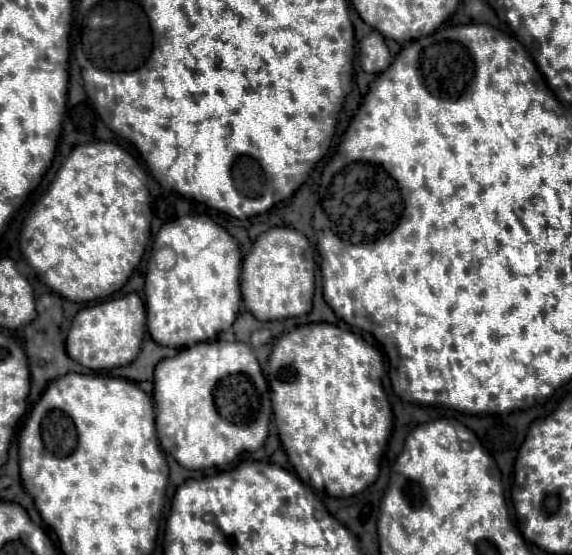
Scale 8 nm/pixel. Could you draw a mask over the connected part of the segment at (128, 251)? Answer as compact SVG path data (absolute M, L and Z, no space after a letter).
M95 141L95 143L85 143L85 145L77 145L69 157L63 161L63 165L59 167L53 183L49 185L47 193L37 201L37 205L33 207L33 211L29 213L24 227L22 229L20 237L20 249L23 256L27 260L30 267L37 269L39 275L59 293L63 295L65 299L71 299L71 301L79 301L79 303L85 303L85 301L95 301L95 299L105 299L109 295L113 295L115 291L119 291L121 287L125 285L125 281L129 279L137 266L141 261L141 255L145 251L145 245L147 245L147 239L149 239L149 217L151 217L151 207L149 207L149 191L147 191L147 185L145 185L145 171L143 167L125 151L121 149L119 145L111 143L111 141Z

